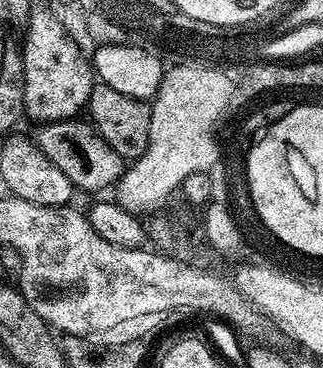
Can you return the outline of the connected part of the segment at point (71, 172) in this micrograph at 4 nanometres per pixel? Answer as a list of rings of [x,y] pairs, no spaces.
[[[80,117],[69,118],[65,122],[50,122],[42,125],[38,134],[35,134],[37,147],[43,152],[43,156],[47,156],[47,160],[51,160],[51,164],[55,164],[55,168],[59,168],[59,172],[63,172],[63,176],[67,176],[67,180],[78,191],[81,190],[105,190],[116,187],[117,181],[125,173],[127,167],[126,159],[119,156],[119,152],[115,152],[115,148],[111,148],[111,144],[107,144],[107,140],[103,140],[103,136],[99,136],[99,132],[93,127],[92,121],[84,120],[81,122]]]

